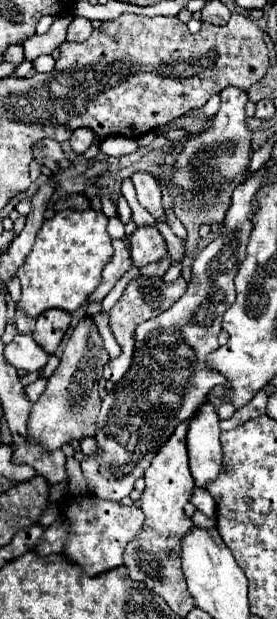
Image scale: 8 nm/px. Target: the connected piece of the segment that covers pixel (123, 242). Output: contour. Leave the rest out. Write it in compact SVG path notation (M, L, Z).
M120 238L120 240L112 240L114 246L114 256L112 260L106 264L104 272L102 272L102 282L100 286L90 294L90 300L102 300L112 286L130 270L130 238Z

